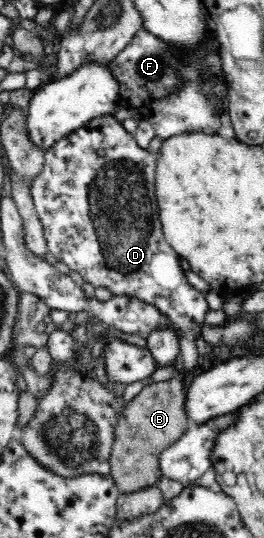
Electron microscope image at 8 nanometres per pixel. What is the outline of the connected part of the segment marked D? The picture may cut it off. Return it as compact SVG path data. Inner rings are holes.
M113 115L102 116L47 148L43 170L30 184L30 193L45 229L48 251L71 270L77 270L93 286L104 286L113 294L136 296L167 316L180 341L178 367L183 375L187 375L197 372L197 360L201 356L196 341L210 309L203 292L185 279L180 256L163 238L155 196L155 158L156 155L139 147L135 137Z

